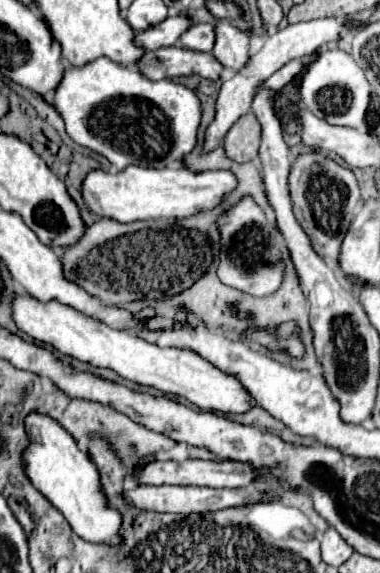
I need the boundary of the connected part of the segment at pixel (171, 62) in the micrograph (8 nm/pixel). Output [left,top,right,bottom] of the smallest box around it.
[137,48,223,80]

